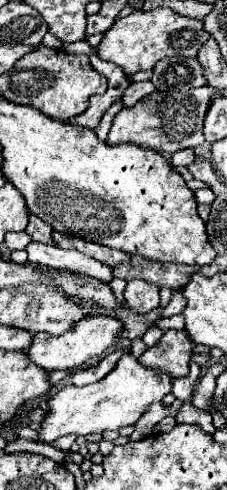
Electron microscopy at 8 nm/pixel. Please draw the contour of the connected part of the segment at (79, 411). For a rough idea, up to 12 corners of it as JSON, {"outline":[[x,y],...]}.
{"outline":[[124,355],[104,381],[50,399],[38,439],[134,425],[170,373]]}

